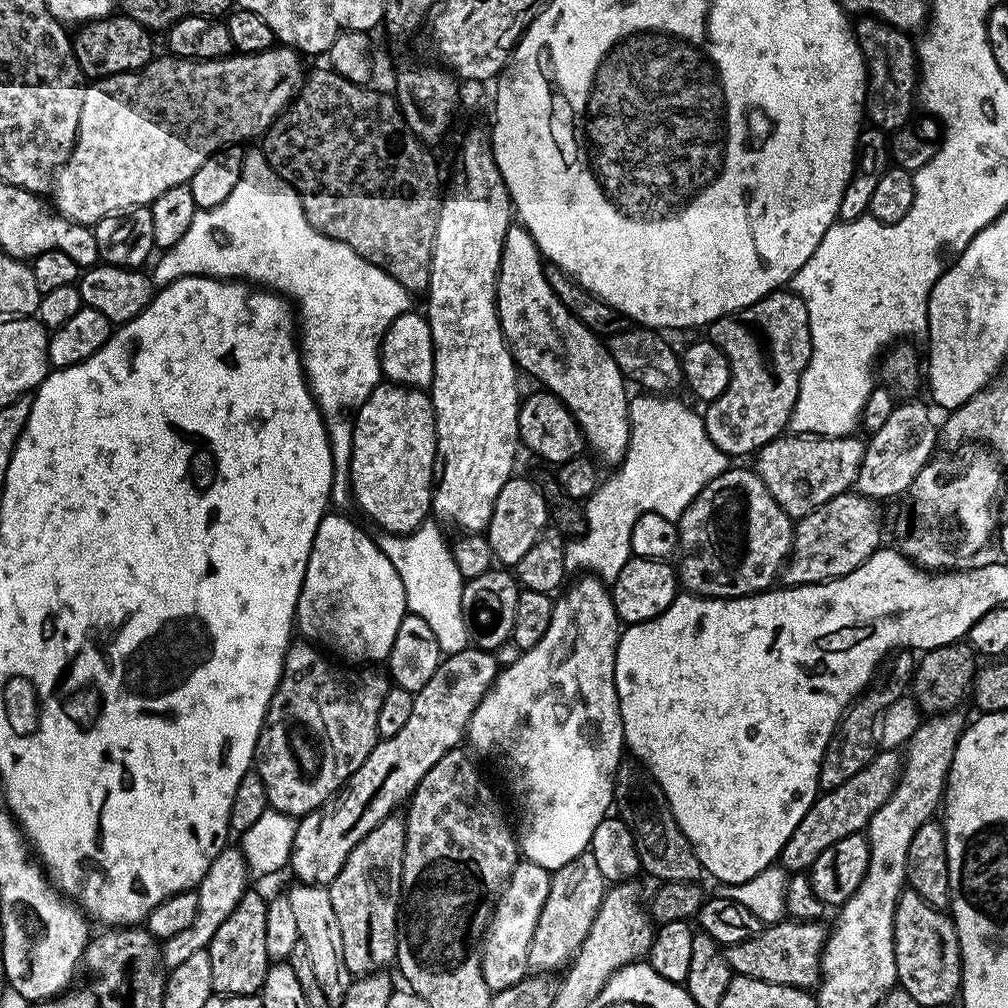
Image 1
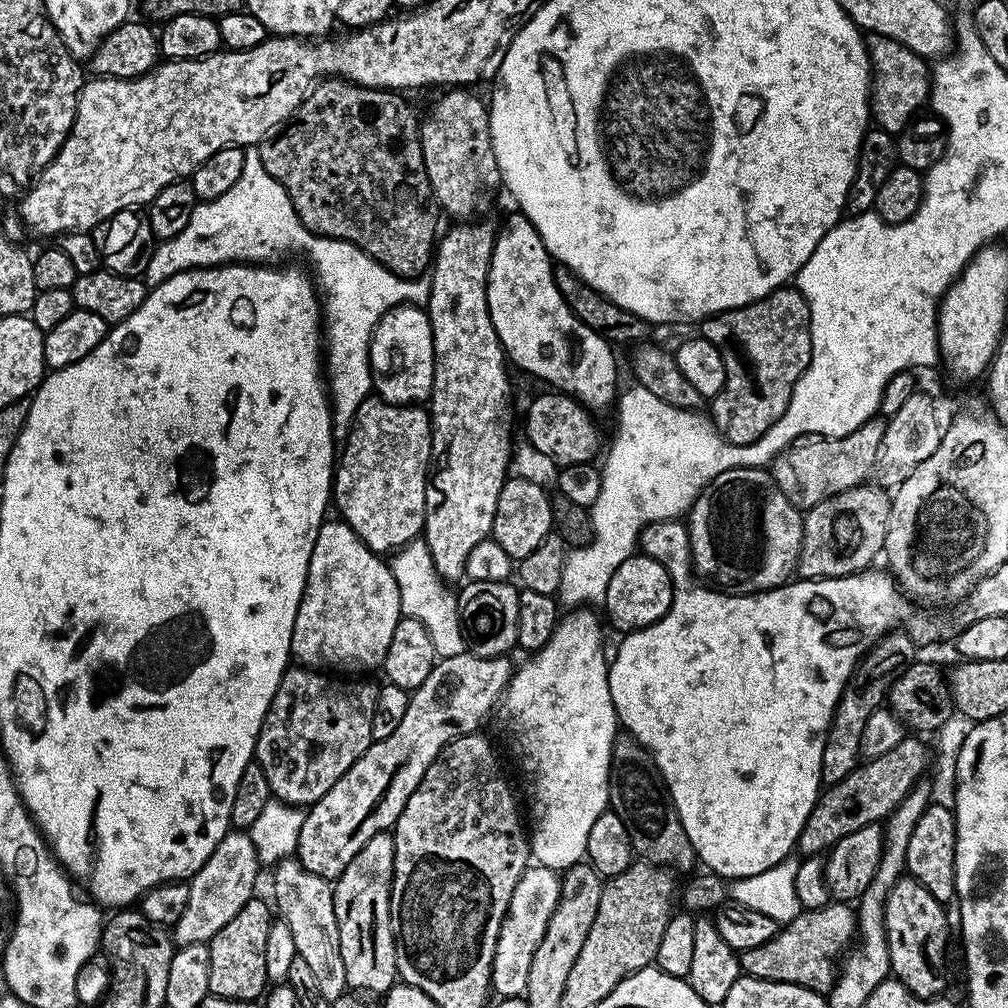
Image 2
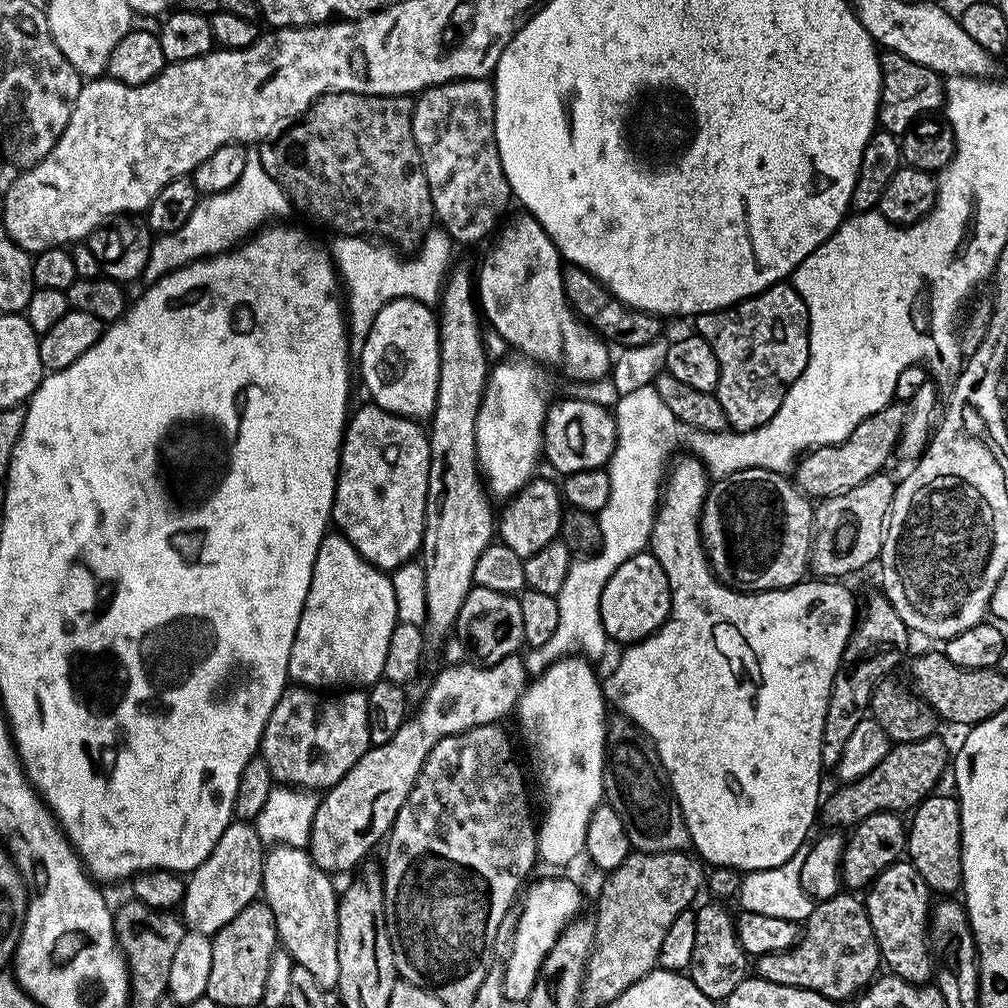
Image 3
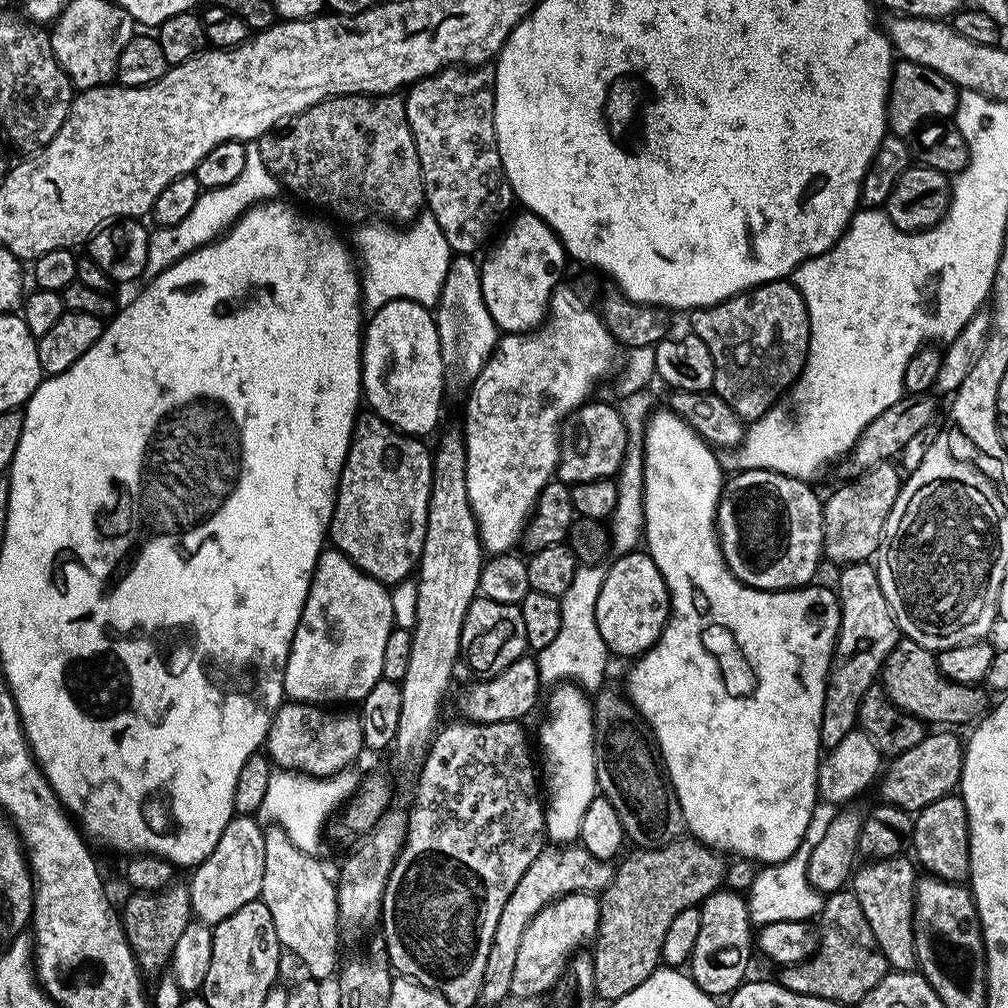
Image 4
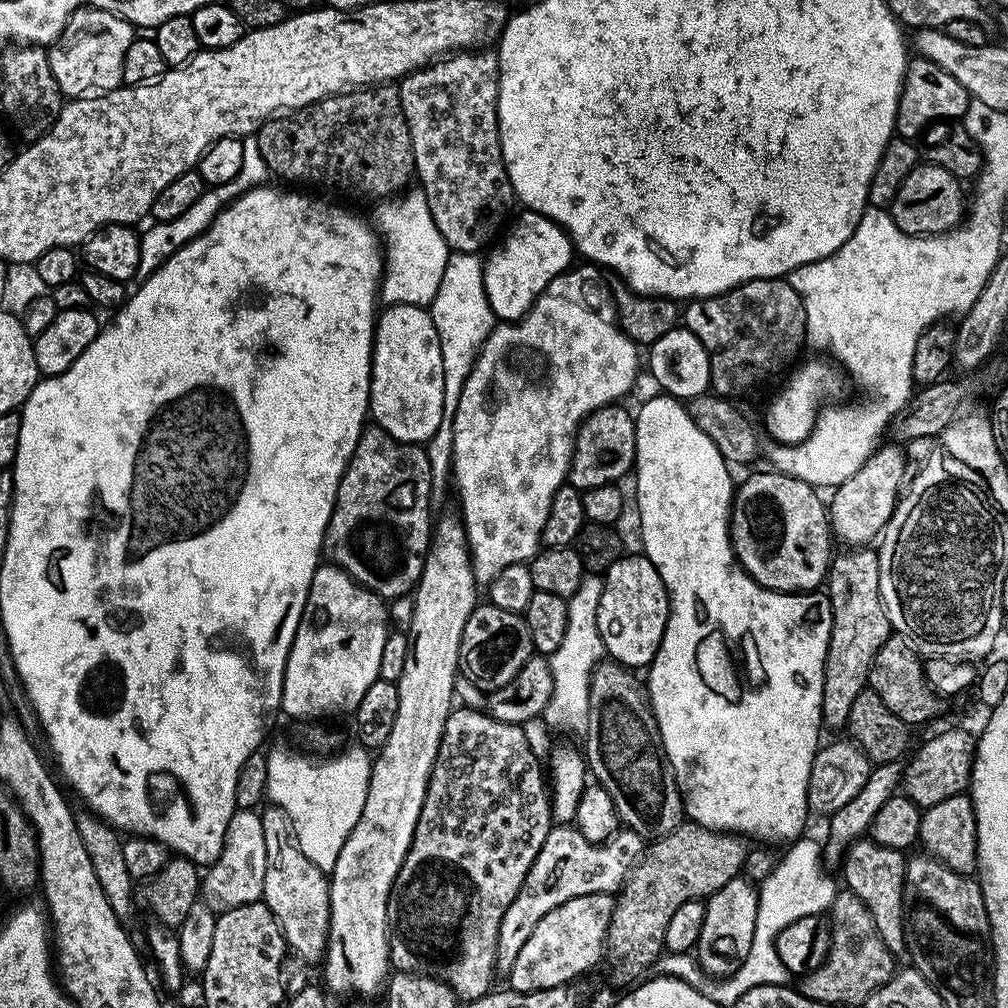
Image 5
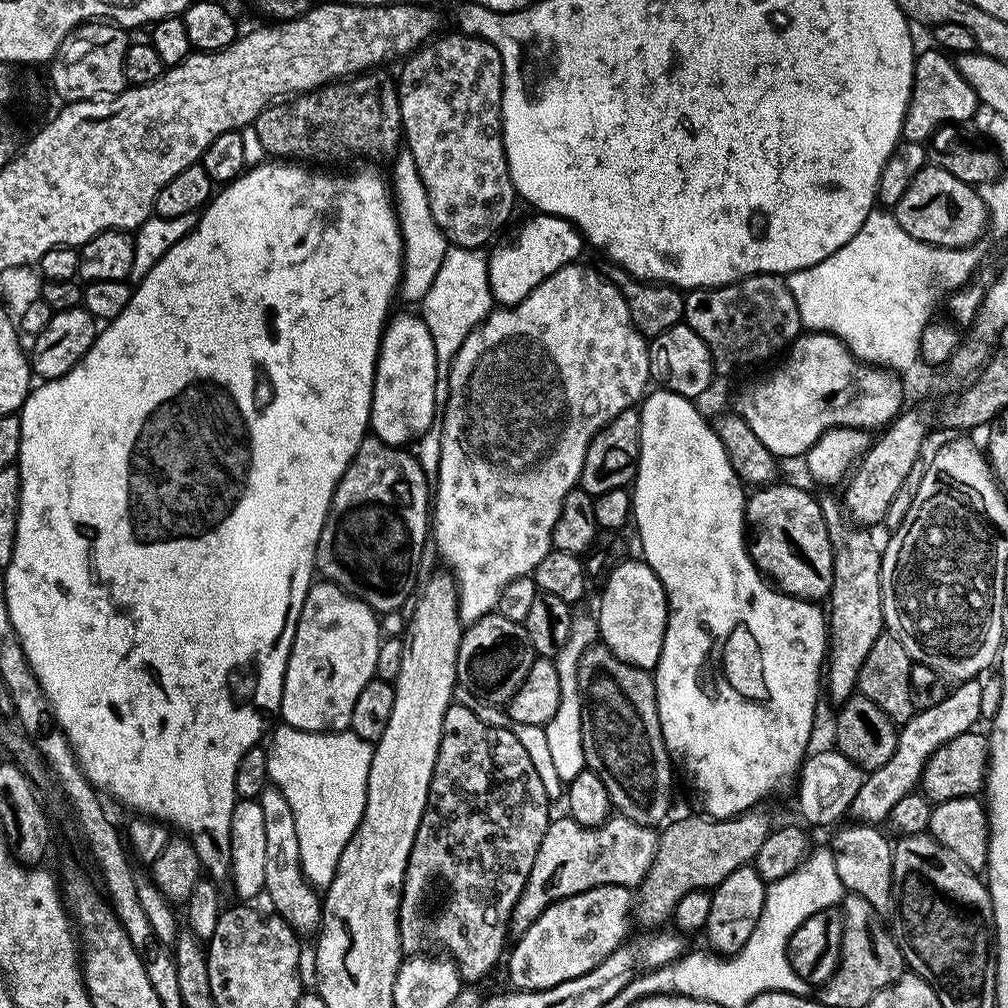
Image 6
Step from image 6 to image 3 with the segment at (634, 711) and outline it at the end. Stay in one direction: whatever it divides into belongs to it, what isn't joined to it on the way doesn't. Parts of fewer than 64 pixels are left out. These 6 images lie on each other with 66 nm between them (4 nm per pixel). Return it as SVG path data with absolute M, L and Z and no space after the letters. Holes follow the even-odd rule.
M620 714L608 720L608 734L604 738L604 800L614 810L618 810L618 818L622 818L622 826L626 826L626 834L630 838L633 849L638 852L683 852L689 847L688 827L680 809L672 785L668 782L668 774L664 771L658 750L652 739L627 716Z

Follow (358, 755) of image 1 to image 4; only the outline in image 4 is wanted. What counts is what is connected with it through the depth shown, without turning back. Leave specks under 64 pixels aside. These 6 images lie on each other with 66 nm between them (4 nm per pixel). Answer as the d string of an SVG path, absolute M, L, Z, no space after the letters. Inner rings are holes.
M285 702L272 713L268 727L266 755L277 769L305 772L308 776L333 776L353 767L359 752L365 751L362 726L355 711L333 710L318 704Z

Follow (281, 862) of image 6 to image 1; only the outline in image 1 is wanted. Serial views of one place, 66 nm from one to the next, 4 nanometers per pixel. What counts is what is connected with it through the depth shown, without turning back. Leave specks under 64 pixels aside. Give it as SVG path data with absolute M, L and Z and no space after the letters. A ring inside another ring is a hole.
M293 883L293 888L286 892L290 906L294 906L294 919L298 921L300 943L306 946L306 954L310 954L310 966L314 966L314 975L318 978L318 986L322 986L322 994L326 994L329 1006L339 1006L342 998L346 998L346 990L354 979L350 970L346 970L346 958L342 954L342 929L338 926L338 917L334 914L334 902L330 902L327 887L319 884Z

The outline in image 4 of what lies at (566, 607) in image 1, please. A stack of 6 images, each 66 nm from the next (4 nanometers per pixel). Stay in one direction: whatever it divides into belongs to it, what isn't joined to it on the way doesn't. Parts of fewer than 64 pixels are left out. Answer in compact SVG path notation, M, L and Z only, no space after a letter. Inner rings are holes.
M564 684L553 687L551 692L548 717L540 728L540 748L545 756L544 768L542 764L542 788L546 793L544 831L549 841L568 846L579 841L582 814L586 814L586 806L598 795L594 722L589 697L584 697L585 689Z

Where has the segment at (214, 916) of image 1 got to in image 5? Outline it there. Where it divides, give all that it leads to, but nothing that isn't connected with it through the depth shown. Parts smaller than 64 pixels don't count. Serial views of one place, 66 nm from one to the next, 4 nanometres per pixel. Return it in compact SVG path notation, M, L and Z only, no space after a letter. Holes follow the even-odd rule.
M237 810L226 826L222 854L203 873L202 900L219 914L243 904L257 903L263 897L266 882L266 841L262 835L260 812Z

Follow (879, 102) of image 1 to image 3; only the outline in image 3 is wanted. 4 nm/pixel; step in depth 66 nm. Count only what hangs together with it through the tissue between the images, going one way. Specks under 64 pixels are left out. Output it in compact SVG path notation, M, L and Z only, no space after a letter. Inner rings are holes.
M880 52L880 110L878 124L881 129L896 137L901 137L913 127L912 124L919 116L927 112L943 109L945 77L930 70L930 66L918 66L918 62L910 62L910 58L902 58L902 54Z

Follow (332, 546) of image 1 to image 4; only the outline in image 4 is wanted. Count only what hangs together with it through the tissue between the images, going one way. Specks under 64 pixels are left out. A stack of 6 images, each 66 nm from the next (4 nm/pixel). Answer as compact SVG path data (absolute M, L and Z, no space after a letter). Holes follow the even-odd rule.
M336 548L321 551L316 568L312 571L304 609L294 630L292 648L288 651L288 661L284 667L285 697L297 704L321 706L344 706L347 700L364 700L382 678L386 638L390 638L393 627L391 591L354 566L354 562L350 562L350 558Z

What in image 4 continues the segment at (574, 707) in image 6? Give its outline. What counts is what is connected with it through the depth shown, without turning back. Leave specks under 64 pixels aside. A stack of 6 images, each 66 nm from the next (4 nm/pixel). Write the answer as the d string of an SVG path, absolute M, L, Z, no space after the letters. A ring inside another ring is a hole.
M600 566L577 567L574 582L570 582L570 590L566 590L566 594L560 597L562 627L558 629L554 642L550 642L550 646L546 646L534 656L538 674L545 685L575 682L585 690L596 690L605 683L604 671L608 668L610 653L606 642L602 642L602 634L598 634L596 617L598 593L602 591L604 574L605 569Z

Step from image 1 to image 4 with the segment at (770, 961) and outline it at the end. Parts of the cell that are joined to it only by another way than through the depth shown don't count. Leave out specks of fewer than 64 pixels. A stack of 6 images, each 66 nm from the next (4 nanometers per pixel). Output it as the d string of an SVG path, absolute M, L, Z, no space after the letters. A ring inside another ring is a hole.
M851 890L831 893L825 899L818 917L818 931L820 945L816 947L814 955L803 964L780 968L778 983L786 990L826 998L842 1006L859 1005L860 1000L866 998L866 994L870 994L878 982L882 982L890 969L874 938L874 930L870 930L870 922L866 922L866 914L862 914L862 906Z

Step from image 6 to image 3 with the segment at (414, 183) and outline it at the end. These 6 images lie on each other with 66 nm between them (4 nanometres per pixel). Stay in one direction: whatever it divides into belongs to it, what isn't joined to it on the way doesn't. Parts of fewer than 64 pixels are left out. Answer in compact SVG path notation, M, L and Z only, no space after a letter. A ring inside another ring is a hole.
M433 235L415 249L414 254L409 255L412 256L409 260L403 260L400 257L403 255L393 250L387 243L377 242L372 238L349 236L336 238L336 241L330 244L332 262L336 265L343 291L346 293L346 323L353 341L363 341L378 310L382 310L382 306L386 306L391 300L409 296L412 300L429 306L439 301L444 281L450 271L450 263L448 264L450 240L447 235L439 235L436 237Z

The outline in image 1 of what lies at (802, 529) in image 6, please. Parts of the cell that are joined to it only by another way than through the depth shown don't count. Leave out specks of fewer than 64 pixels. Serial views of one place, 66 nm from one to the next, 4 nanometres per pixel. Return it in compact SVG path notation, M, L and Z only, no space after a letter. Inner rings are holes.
M729 467L700 491L686 506L678 521L678 548L688 552L678 563L678 580L694 596L710 596L727 600L738 596L755 596L771 589L777 583L782 569L792 551L794 521L778 506L766 490L762 478L751 467Z

